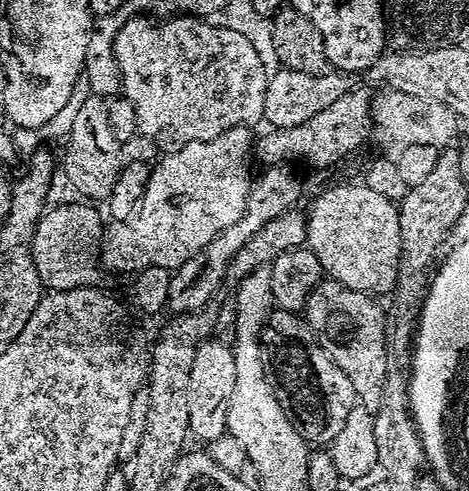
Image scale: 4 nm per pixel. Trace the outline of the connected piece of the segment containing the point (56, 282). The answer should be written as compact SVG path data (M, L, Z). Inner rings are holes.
M69 194L66 200L54 199L37 223L33 234L33 262L45 288L97 288L108 277L114 275L105 257L111 217L108 207L95 200L84 200L82 196Z

